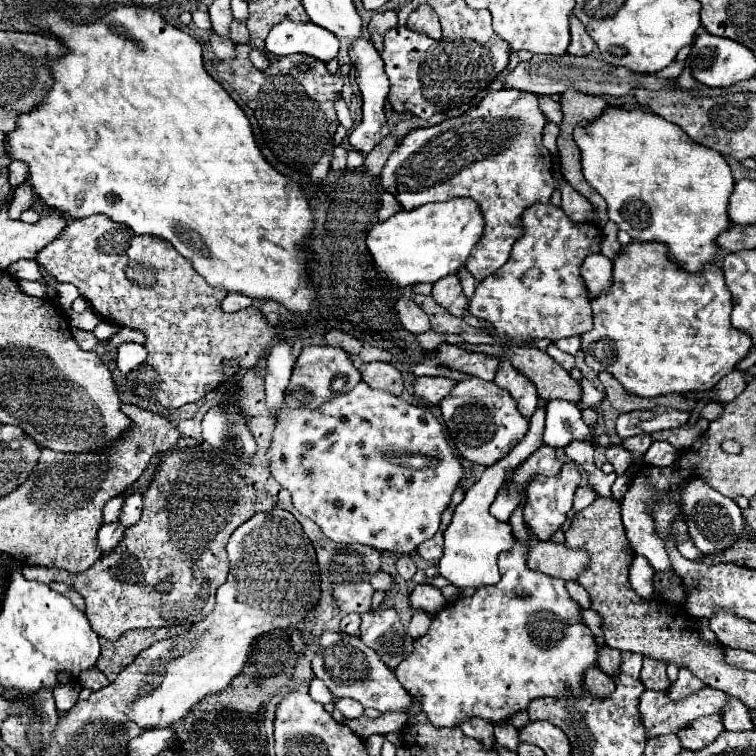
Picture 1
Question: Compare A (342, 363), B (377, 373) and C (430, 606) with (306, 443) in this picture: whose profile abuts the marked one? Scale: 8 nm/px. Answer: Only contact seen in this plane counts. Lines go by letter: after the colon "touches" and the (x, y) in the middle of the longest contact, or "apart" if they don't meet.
A: touches (324, 401)
B: touches (379, 389)
C: apart

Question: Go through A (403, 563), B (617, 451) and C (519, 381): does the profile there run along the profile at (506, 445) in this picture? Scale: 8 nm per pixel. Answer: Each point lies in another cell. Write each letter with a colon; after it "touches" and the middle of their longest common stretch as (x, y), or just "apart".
A: apart
B: apart
C: touches (513, 399)

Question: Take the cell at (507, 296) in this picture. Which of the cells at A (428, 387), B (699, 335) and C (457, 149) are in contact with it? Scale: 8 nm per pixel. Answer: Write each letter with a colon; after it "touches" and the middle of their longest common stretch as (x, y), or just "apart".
A: apart
B: touches (592, 318)
C: touches (515, 240)

